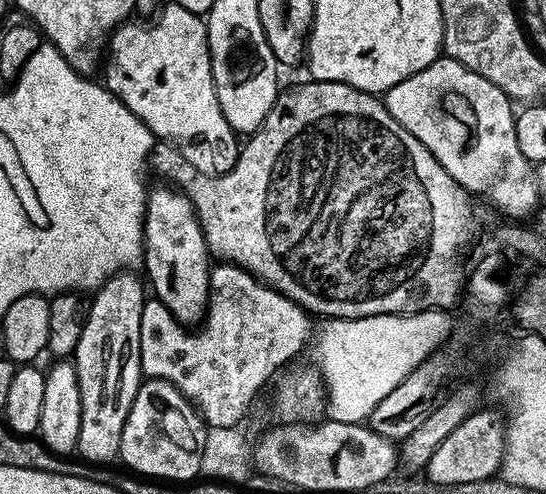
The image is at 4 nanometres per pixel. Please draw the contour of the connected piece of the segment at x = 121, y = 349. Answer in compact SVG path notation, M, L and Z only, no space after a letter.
M133 270L116 272L96 289L87 322L83 326L83 338L79 338L75 353L77 381L81 391L77 452L82 461L96 466L105 466L110 463L108 460L118 459L124 424L143 381L139 318L143 314L147 292L141 289L142 277L137 277L137 274Z

